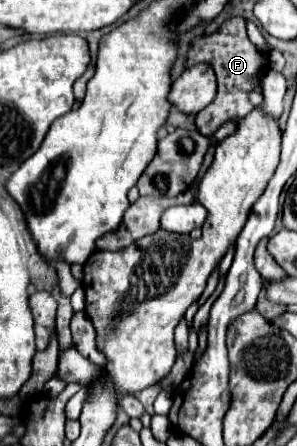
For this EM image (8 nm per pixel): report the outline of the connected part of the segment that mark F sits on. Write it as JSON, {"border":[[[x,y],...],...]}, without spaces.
{"border":[[[240,16],[228,18],[226,22],[222,22],[214,34],[210,34],[210,36],[202,34],[192,40],[188,58],[186,58],[186,68],[196,66],[196,64],[212,66],[212,70],[218,78],[216,100],[202,114],[196,116],[196,128],[200,134],[210,136],[228,118],[244,118],[244,114],[250,114],[254,110],[254,106],[250,104],[250,92],[254,90],[254,80],[262,80],[266,76],[268,60],[250,42],[250,38],[246,34],[246,24]]]}

